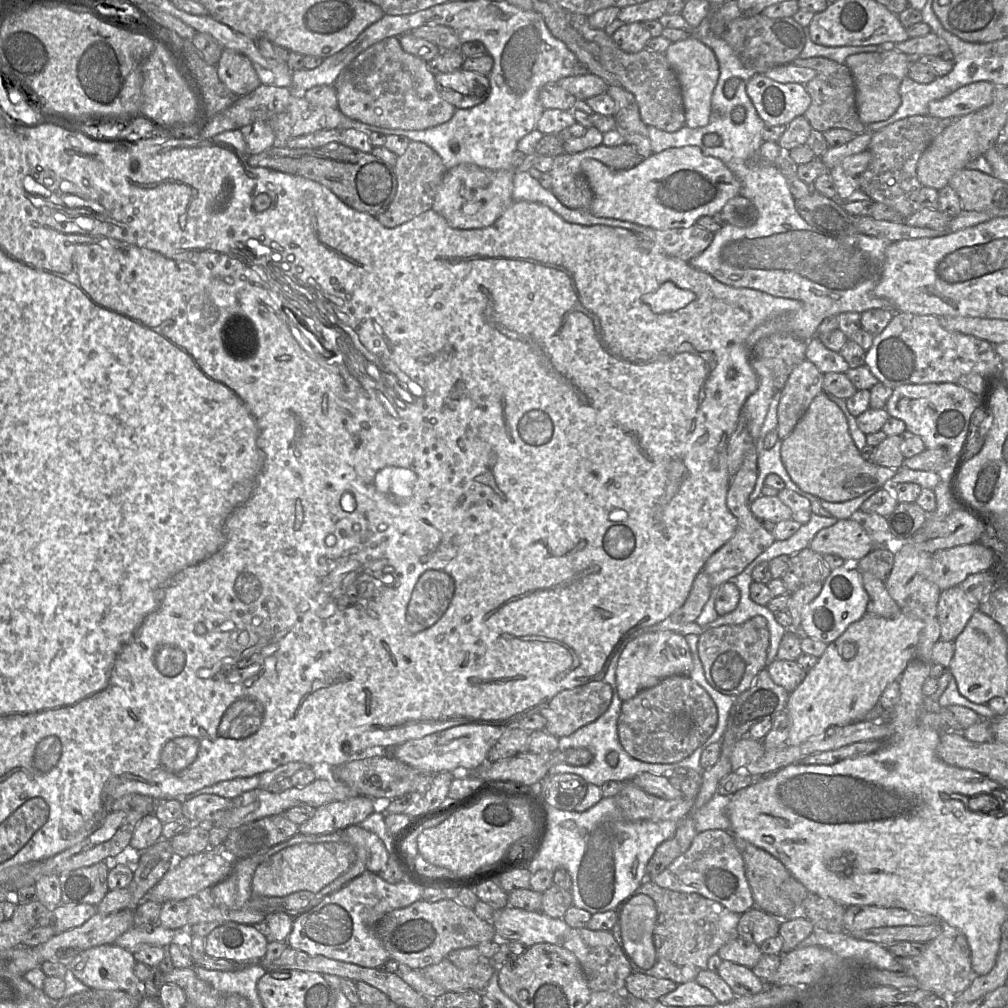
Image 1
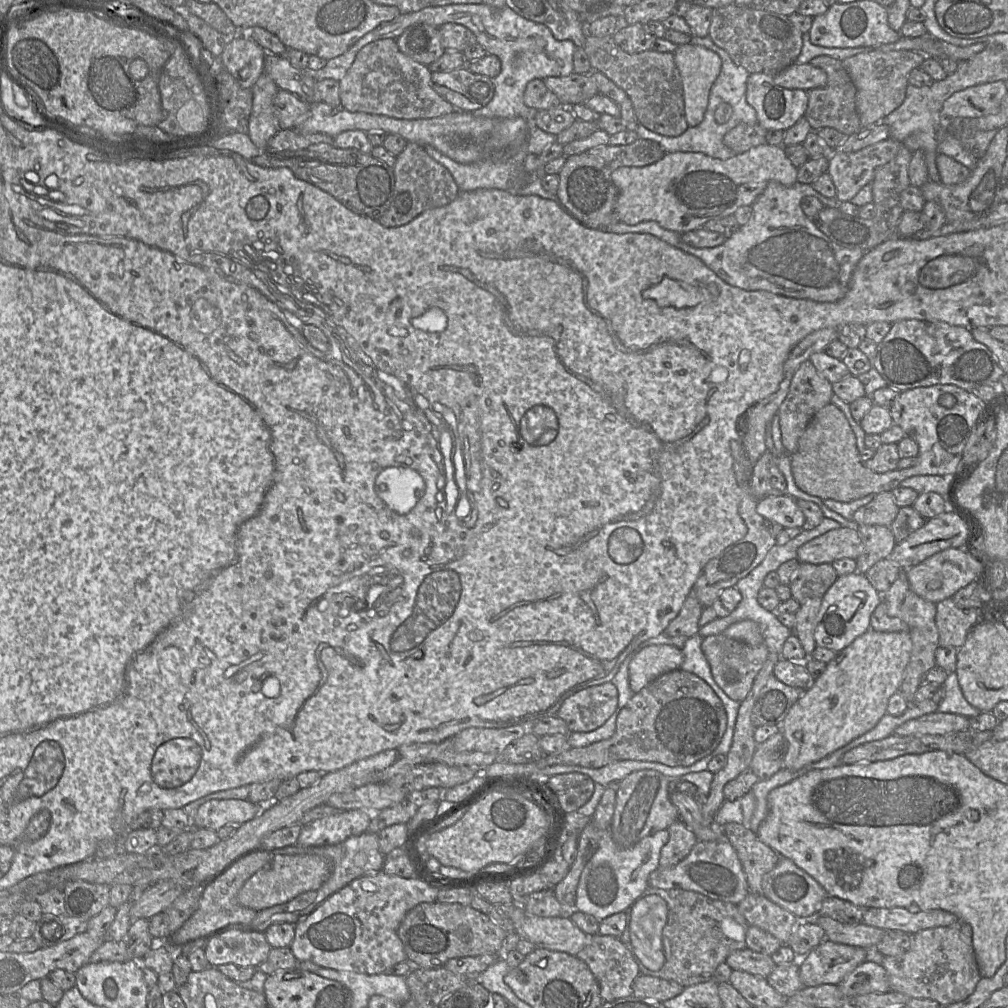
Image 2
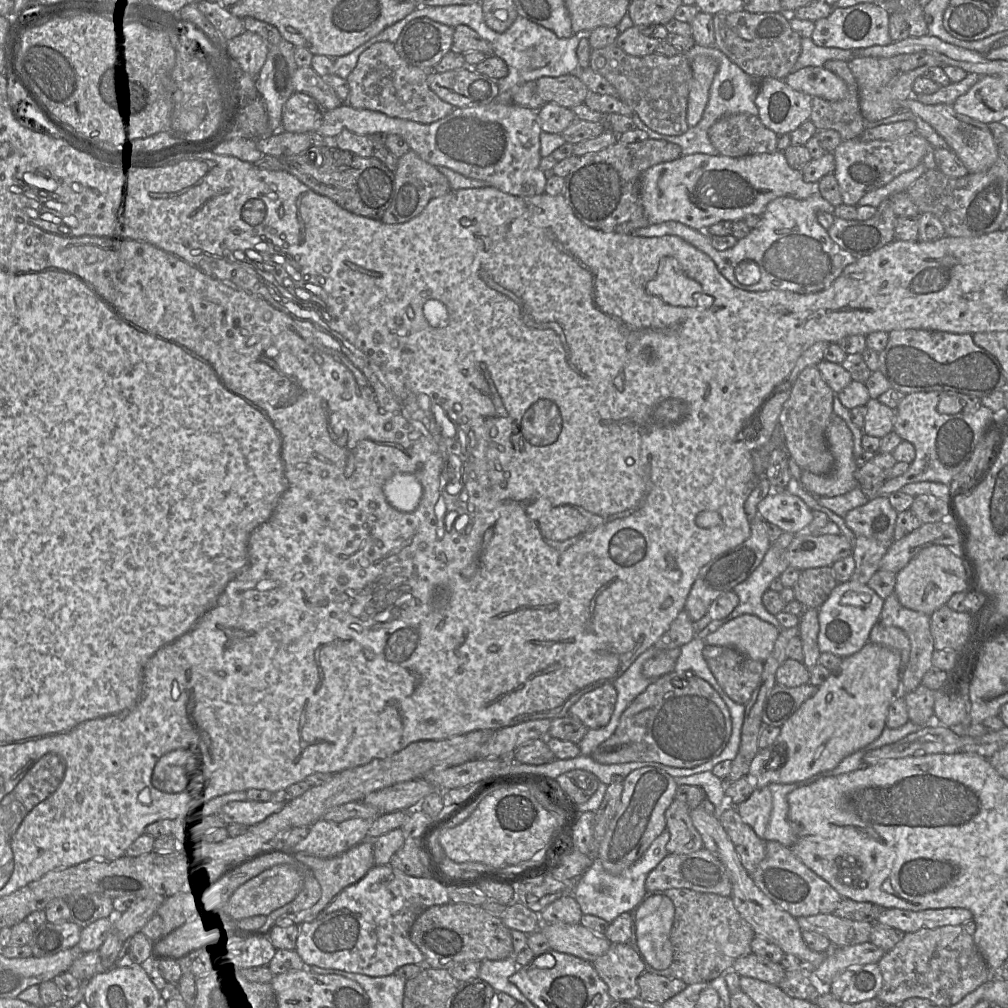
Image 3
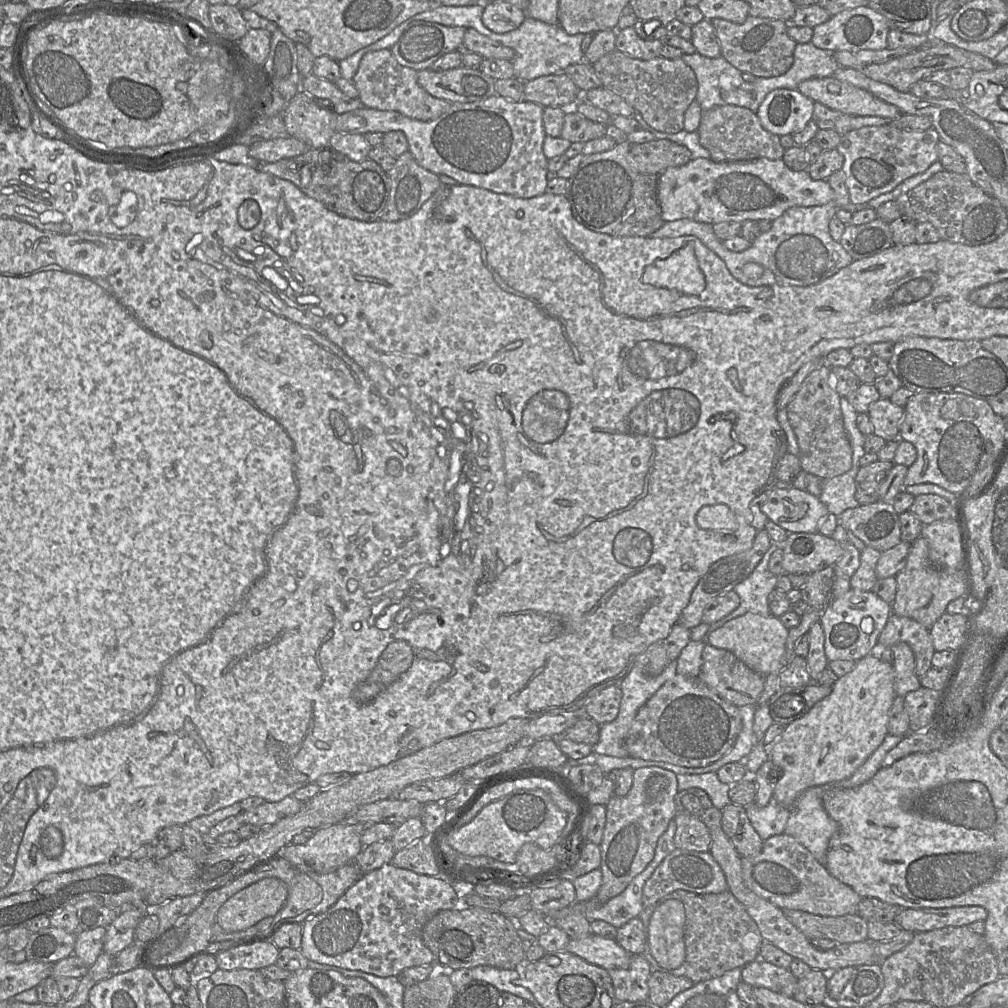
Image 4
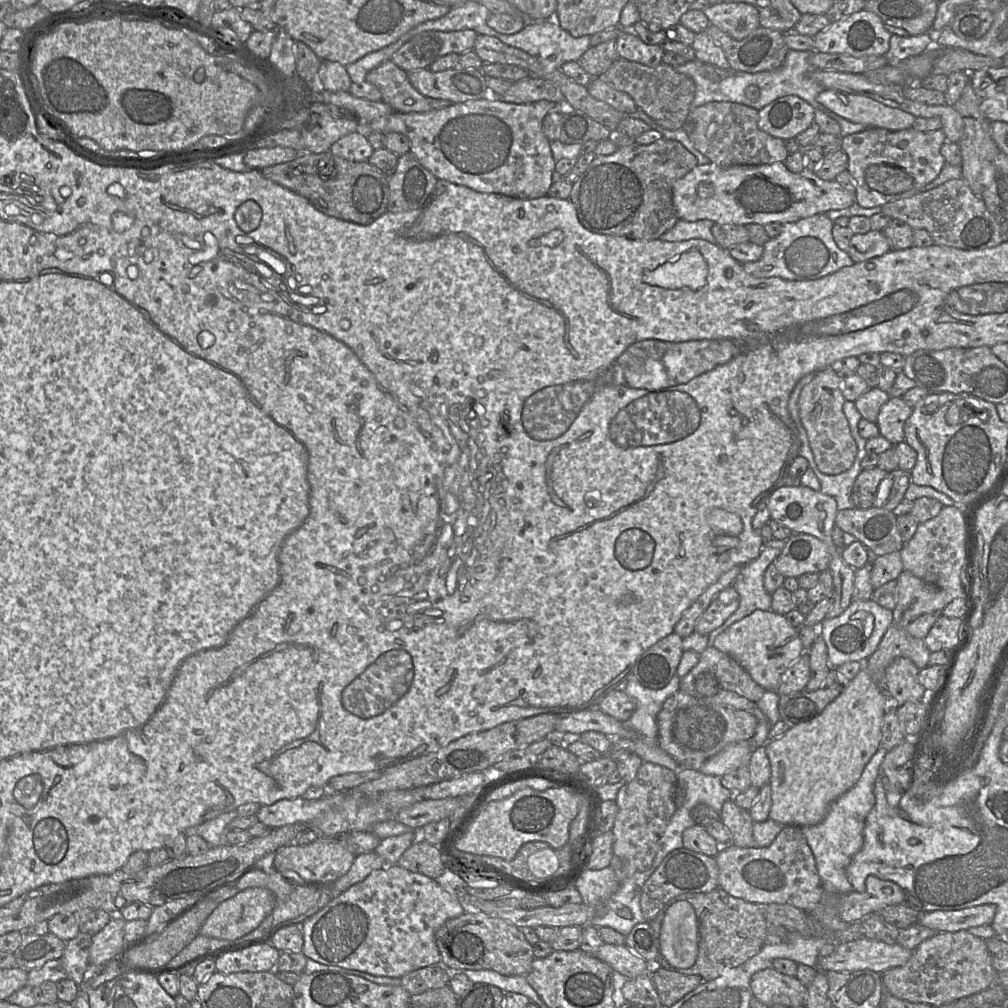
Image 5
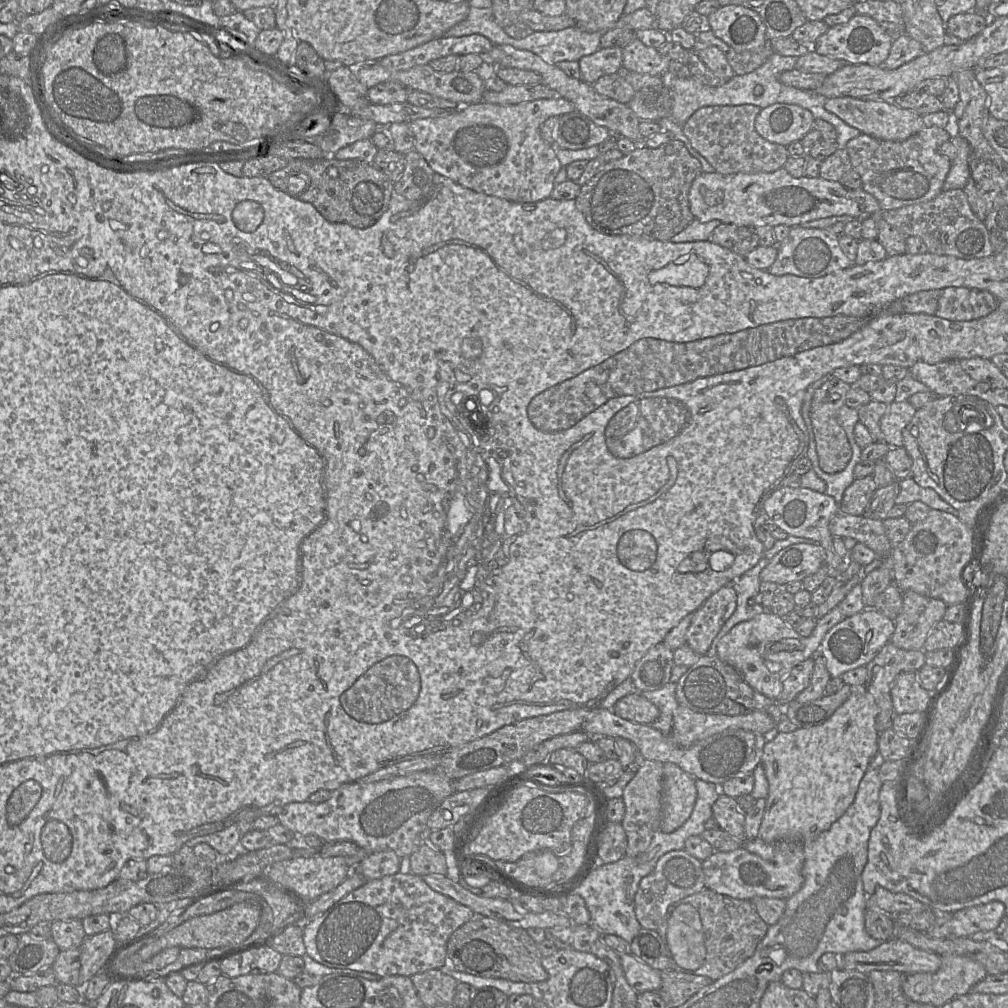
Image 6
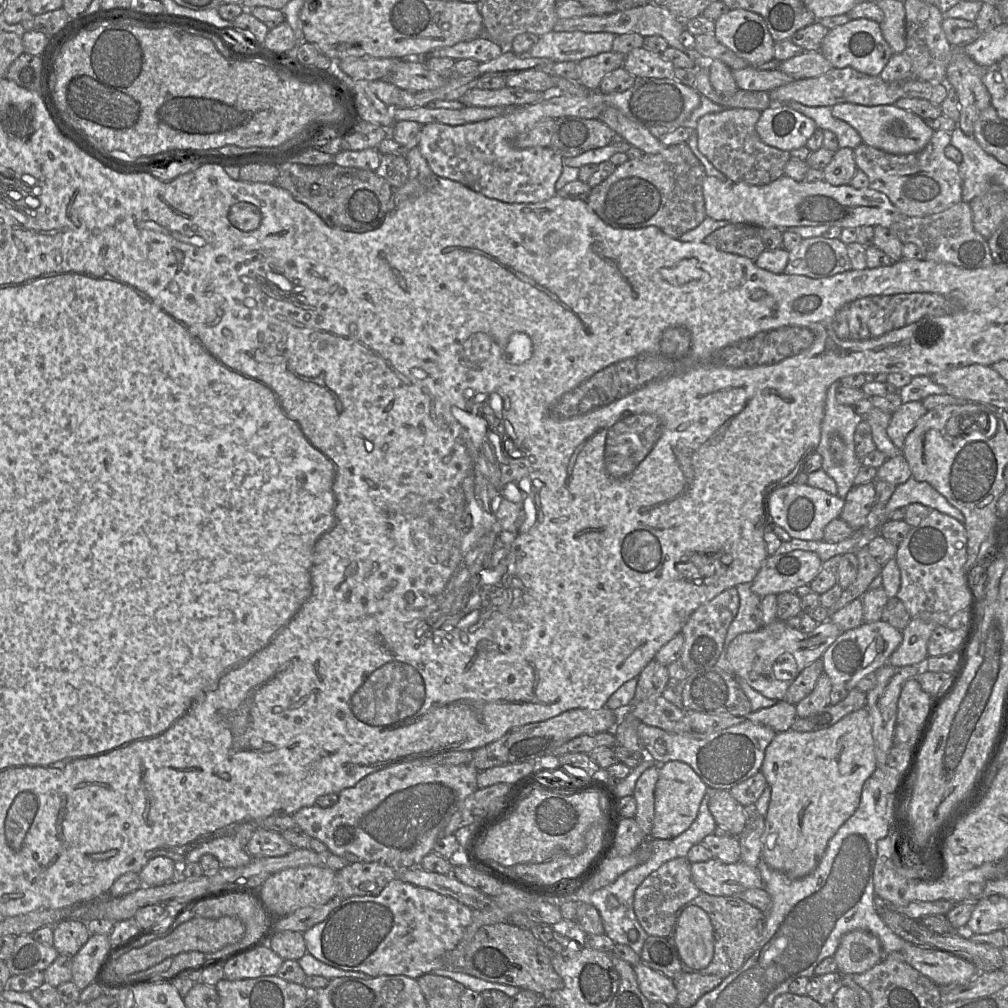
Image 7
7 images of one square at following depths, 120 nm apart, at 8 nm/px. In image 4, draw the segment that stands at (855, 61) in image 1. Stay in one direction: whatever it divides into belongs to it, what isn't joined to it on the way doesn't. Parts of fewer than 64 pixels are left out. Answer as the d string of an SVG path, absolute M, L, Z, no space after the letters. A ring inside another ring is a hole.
M938 43L912 50L906 55L896 57L883 64L870 64L863 67L862 72L874 81L890 85L900 92L910 92L912 86L938 70L951 70L966 66L966 51L953 45Z

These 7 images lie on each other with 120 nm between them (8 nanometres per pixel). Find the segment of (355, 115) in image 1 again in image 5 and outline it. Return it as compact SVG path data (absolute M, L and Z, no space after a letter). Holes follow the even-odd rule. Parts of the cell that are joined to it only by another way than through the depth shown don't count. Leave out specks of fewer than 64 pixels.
M386 60L369 71L365 81L375 85L382 94L382 101L396 112L429 112L453 104L448 100L426 97L410 83L407 72Z

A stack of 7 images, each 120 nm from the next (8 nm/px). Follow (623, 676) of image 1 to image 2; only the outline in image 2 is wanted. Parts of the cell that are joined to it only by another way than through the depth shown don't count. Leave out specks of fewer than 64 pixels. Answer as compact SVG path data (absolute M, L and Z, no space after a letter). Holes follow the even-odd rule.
M666 644L651 645L632 653L629 664L629 685L639 692L660 675L680 669L682 650Z

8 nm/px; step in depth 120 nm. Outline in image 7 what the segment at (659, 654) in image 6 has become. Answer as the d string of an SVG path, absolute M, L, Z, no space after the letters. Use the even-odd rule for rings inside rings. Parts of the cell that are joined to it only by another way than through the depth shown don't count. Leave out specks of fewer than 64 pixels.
M655 659L651 660L638 676L633 703L645 701L650 697L659 697L668 685L667 667Z

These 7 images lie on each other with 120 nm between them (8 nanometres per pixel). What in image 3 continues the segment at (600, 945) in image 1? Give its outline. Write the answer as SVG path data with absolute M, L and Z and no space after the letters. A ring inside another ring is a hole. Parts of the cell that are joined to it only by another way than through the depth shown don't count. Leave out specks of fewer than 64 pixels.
M611 943L607 952L593 961L592 965L607 984L609 995L614 1001L640 997L637 979L645 972L645 965L630 944Z

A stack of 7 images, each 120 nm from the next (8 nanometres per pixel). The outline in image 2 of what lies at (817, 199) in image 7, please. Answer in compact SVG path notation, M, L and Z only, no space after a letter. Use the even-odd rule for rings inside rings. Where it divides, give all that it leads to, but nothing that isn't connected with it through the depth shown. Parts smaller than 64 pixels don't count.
M762 144L728 159L716 159L700 152L666 153L659 161L644 167L620 167L611 178L618 189L615 212L618 220L628 225L645 221L657 222L662 228L683 234L703 228L711 220L734 215L741 206L752 206L769 182L792 186L797 181L796 168L787 158L783 146Z

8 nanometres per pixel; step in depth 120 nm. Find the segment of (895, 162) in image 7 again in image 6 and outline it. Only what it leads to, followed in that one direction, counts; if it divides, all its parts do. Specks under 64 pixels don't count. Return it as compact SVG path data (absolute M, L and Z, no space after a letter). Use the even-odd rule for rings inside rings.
M924 127L902 141L882 140L860 134L845 146L851 168L861 178L861 188L874 196L883 211L928 202L943 191L951 161L940 153L944 142L950 141L951 130Z

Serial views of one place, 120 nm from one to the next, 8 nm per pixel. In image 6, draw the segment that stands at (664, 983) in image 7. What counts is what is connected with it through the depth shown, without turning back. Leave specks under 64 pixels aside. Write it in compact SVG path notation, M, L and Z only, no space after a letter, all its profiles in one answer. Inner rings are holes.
M619 954L624 974L629 985L637 992L658 992L662 979L661 971L637 959L632 954Z

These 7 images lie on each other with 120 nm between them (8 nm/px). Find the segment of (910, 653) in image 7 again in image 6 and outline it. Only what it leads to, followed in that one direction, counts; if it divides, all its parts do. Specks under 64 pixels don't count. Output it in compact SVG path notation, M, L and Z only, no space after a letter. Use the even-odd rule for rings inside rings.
M902 593L901 612L894 620L895 630L891 642L904 650L921 650L933 627L943 619L947 604L918 594Z

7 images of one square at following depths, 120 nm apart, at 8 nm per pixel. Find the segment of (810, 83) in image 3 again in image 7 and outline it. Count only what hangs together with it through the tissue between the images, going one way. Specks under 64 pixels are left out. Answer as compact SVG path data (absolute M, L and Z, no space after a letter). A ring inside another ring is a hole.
M841 103L831 107L831 114L854 128L863 143L890 154L905 155L919 152L929 143L934 133L923 119L912 112L897 108L894 104L863 106Z

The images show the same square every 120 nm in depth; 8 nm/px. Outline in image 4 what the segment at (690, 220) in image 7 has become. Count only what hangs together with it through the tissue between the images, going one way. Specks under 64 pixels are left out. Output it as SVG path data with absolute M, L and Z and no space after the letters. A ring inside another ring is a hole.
M623 139L607 151L584 155L578 168L567 182L565 193L573 217L589 230L615 237L649 237L663 226L658 201L658 181L661 174L672 167L687 164L693 159L690 150L668 139L655 139L646 143L632 143Z

